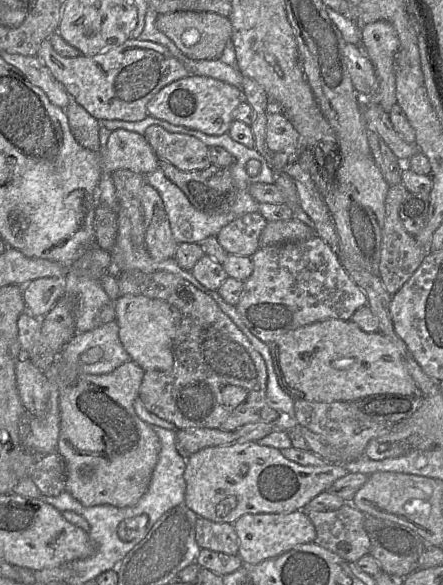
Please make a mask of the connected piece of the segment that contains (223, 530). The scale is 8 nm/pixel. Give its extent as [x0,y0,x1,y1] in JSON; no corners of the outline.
[195,517,239,555]

